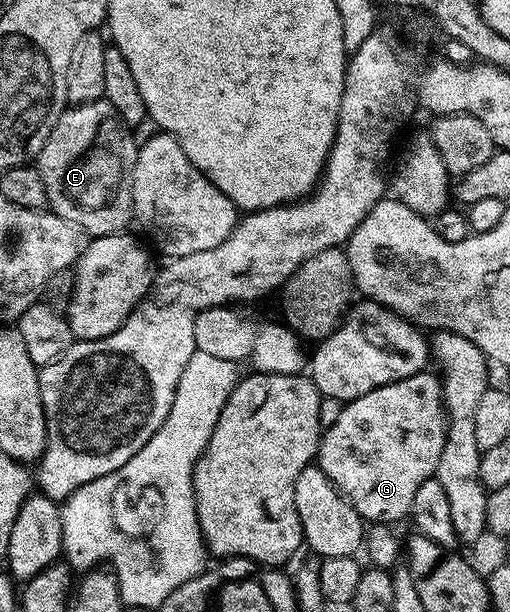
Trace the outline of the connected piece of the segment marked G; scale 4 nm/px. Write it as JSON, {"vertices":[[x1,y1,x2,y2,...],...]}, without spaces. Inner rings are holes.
{"vertices":[[424,371,346,402,336,422,322,430,317,464,364,522,396,523,410,514,417,487,434,478,441,459,441,447,445,447,447,442,447,423,442,380,434,372]]}

